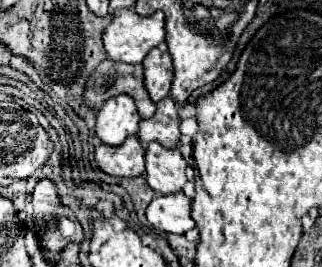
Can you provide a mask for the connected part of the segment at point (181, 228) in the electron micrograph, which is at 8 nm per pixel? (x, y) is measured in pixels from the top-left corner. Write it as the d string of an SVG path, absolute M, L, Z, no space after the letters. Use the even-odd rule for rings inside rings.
M184 193L174 195L158 195L146 209L148 221L166 233L186 233L194 229L194 219L190 215L192 199Z

